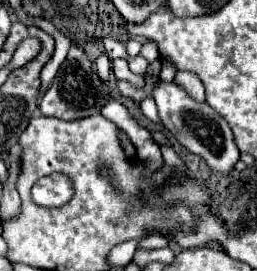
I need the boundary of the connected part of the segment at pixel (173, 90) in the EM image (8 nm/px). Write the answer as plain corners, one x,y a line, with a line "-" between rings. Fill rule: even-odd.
159,80
153,88
153,98
157,102
159,118
163,128
167,128
179,144
183,144
189,152
199,154
211,170
217,170
221,174
227,174
227,170
233,168
233,164
239,160
239,150
235,146
231,128
223,120
223,116
213,110
207,102
195,102
179,84
175,82
163,82
-
169,90
169,96
163,96

